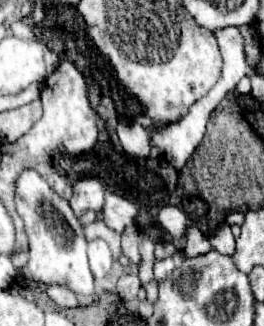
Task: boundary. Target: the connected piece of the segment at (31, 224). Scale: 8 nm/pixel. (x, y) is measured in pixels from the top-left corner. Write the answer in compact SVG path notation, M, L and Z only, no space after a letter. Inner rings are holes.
M24 168L16 178L16 212L24 220L30 242L28 262L20 268L20 276L44 284L62 284L82 296L94 294L94 278L86 258L86 238L78 218L72 214L68 202L48 186L48 182L32 168Z

